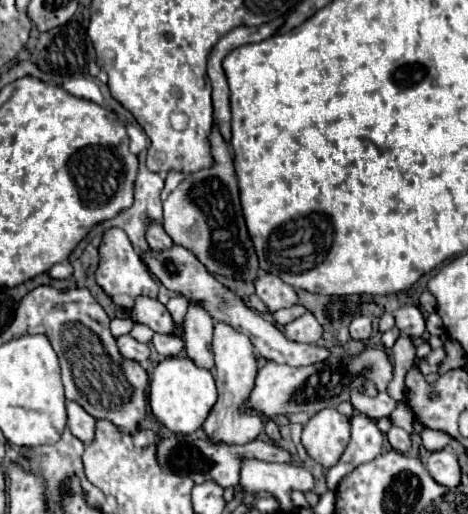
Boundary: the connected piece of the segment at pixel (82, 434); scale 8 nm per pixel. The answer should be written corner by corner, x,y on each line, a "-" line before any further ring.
67,401
67,415
67,427
71,429
71,433
85,445
91,443
95,435
95,419
77,401

